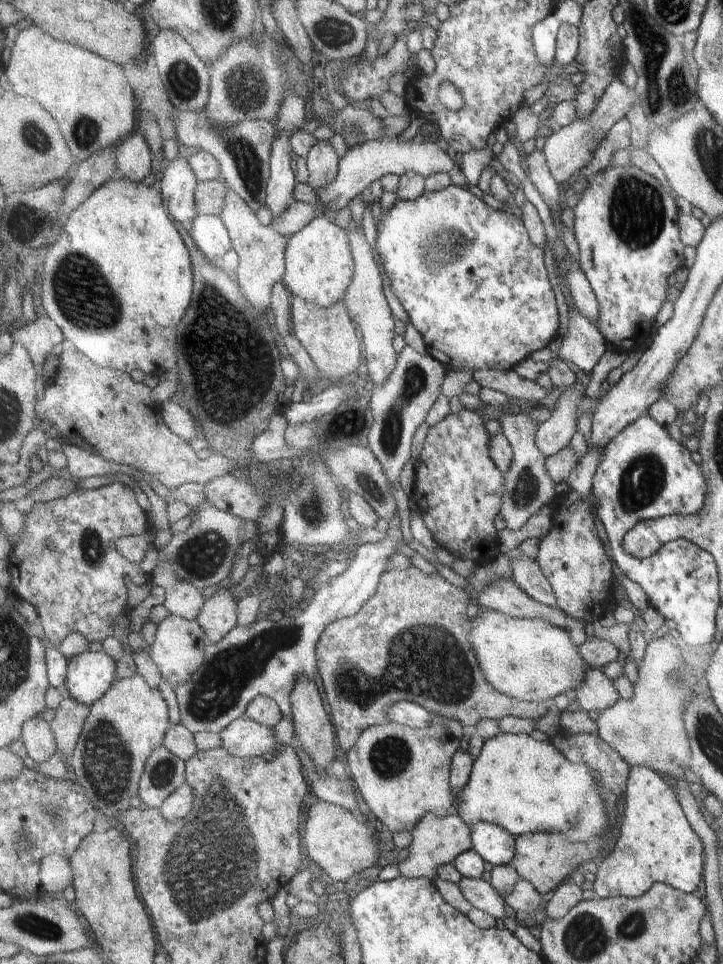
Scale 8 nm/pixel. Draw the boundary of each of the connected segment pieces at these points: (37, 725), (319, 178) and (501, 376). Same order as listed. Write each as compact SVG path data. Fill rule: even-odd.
M43 716L33 717L23 726L23 736L28 756L39 764L57 754L57 740L51 726Z
M321 134L318 143L311 148L311 152L306 158L311 174L311 182L315 184L315 189L321 188L321 186L325 188L327 184L331 184L337 178L341 159L337 156L337 152L335 152L328 139L325 139L324 134Z
M476 370L473 379L482 387L487 387L519 400L525 398L528 402L539 403L549 396L539 383L521 378L515 370Z

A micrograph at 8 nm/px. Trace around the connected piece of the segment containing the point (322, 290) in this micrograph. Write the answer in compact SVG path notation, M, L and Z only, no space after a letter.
M318 216L307 228L289 239L286 248L286 273L282 282L292 295L301 296L303 300L327 308L341 303L351 286L355 274L355 259L351 254L349 236L346 229Z

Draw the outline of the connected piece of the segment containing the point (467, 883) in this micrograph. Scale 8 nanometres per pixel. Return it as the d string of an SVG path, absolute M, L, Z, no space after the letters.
M463 877L457 883L464 898L478 909L484 910L495 918L507 916L507 906L504 898L493 888L493 885L485 880Z

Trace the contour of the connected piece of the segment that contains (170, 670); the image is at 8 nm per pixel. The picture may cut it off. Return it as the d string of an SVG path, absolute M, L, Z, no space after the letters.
M169 615L157 625L156 636L149 652L155 661L155 664L161 670L164 680L169 682L173 688L187 684L194 674L199 672L205 660L205 649L211 642L201 628L197 620L187 620L177 615Z

